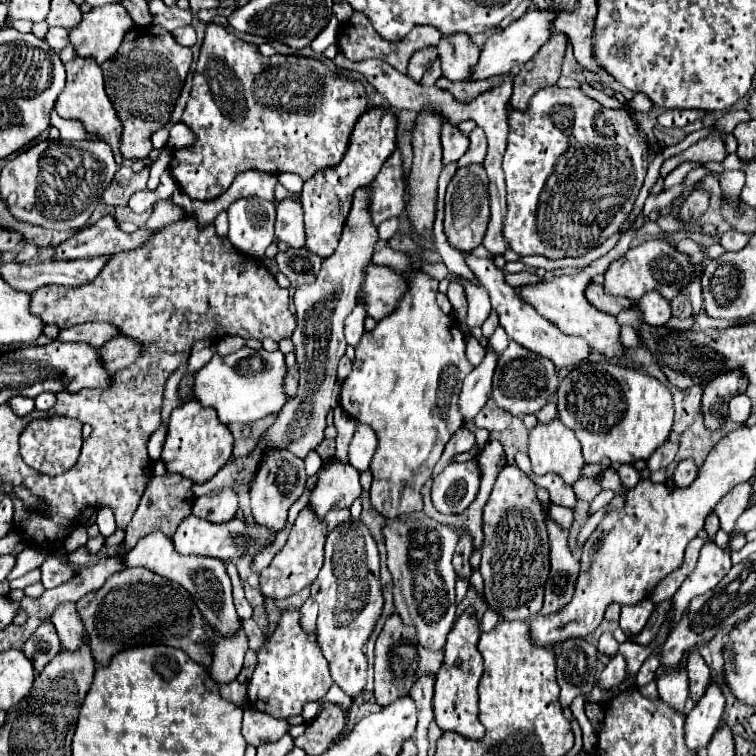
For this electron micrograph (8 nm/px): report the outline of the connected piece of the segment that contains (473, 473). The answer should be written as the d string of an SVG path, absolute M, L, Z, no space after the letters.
M475 461L451 463L435 479L431 499L439 513L465 511L479 493L479 467Z

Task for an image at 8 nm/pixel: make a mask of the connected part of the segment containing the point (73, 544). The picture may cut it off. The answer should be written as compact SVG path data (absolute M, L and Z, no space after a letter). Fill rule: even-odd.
M83 526L78 527L67 537L64 548L67 552L73 552L80 548L81 546L84 546L88 540L88 534L86 531L86 528Z

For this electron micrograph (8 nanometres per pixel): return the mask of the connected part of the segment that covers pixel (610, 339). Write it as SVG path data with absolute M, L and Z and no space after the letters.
M629 229L625 233L621 233L621 239L617 241L617 245L603 255L597 261L591 261L591 265L583 267L581 271L577 271L575 275L561 275L561 277L547 277L545 281L537 283L537 285L523 285L519 289L521 297L531 303L543 317L547 317L549 321L553 321L557 327L561 327L563 333L567 335L579 335L583 337L591 349L603 353L605 357L619 357L623 355L623 345L619 343L619 323L613 315L599 311L597 307L593 307L587 299L585 299L585 289L589 287L589 283L593 283L593 279L597 275L603 275L607 271L607 267L611 265L611 261L615 261L617 257L625 255L627 249L631 247L633 239L635 239L635 229Z

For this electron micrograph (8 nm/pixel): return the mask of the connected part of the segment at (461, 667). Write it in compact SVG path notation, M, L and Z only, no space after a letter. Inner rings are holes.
M467 609L453 629L447 635L445 643L445 659L435 679L435 699L433 699L433 711L435 711L435 723L441 731L455 731L467 739L483 739L485 727L479 721L479 709L477 709L477 685L483 675L483 657L477 651L479 643L479 623L475 619L475 609Z

